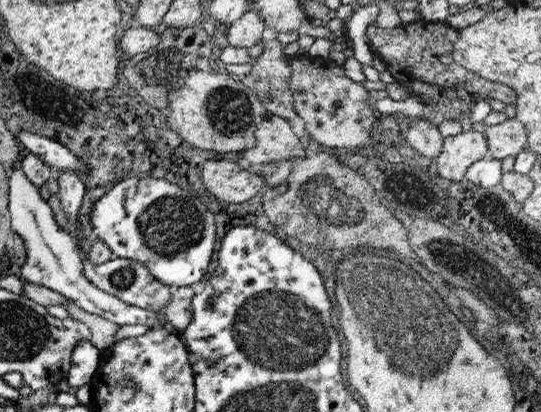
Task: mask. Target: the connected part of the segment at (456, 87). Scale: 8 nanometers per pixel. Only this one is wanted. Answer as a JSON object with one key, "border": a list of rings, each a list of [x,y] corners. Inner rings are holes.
{"border":[[[422,18],[401,24],[397,28],[379,28],[369,24],[366,27],[366,38],[373,57],[381,58],[387,64],[387,73],[394,80],[409,86],[409,96],[420,97],[426,105],[437,108],[443,113],[443,120],[459,122],[458,114],[471,113],[470,103],[482,99],[495,99],[504,105],[513,105],[515,95],[509,87],[501,83],[489,83],[481,77],[459,77],[453,71],[452,45],[458,38],[459,29],[445,22],[433,22]]]}

